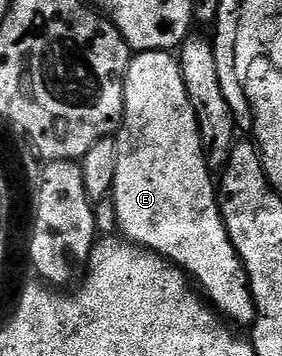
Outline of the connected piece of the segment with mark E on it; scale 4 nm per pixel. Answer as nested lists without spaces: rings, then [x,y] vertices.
[[[162,49],[136,52],[131,58],[123,86],[123,125],[115,137],[117,175],[110,195],[116,205],[118,232],[131,244],[153,251],[161,255],[164,261],[170,261],[183,270],[220,318],[226,319],[232,326],[254,325],[255,304],[247,272],[229,239],[223,217],[219,214],[217,185],[212,170],[207,168],[197,115],[189,103],[178,60]]]

